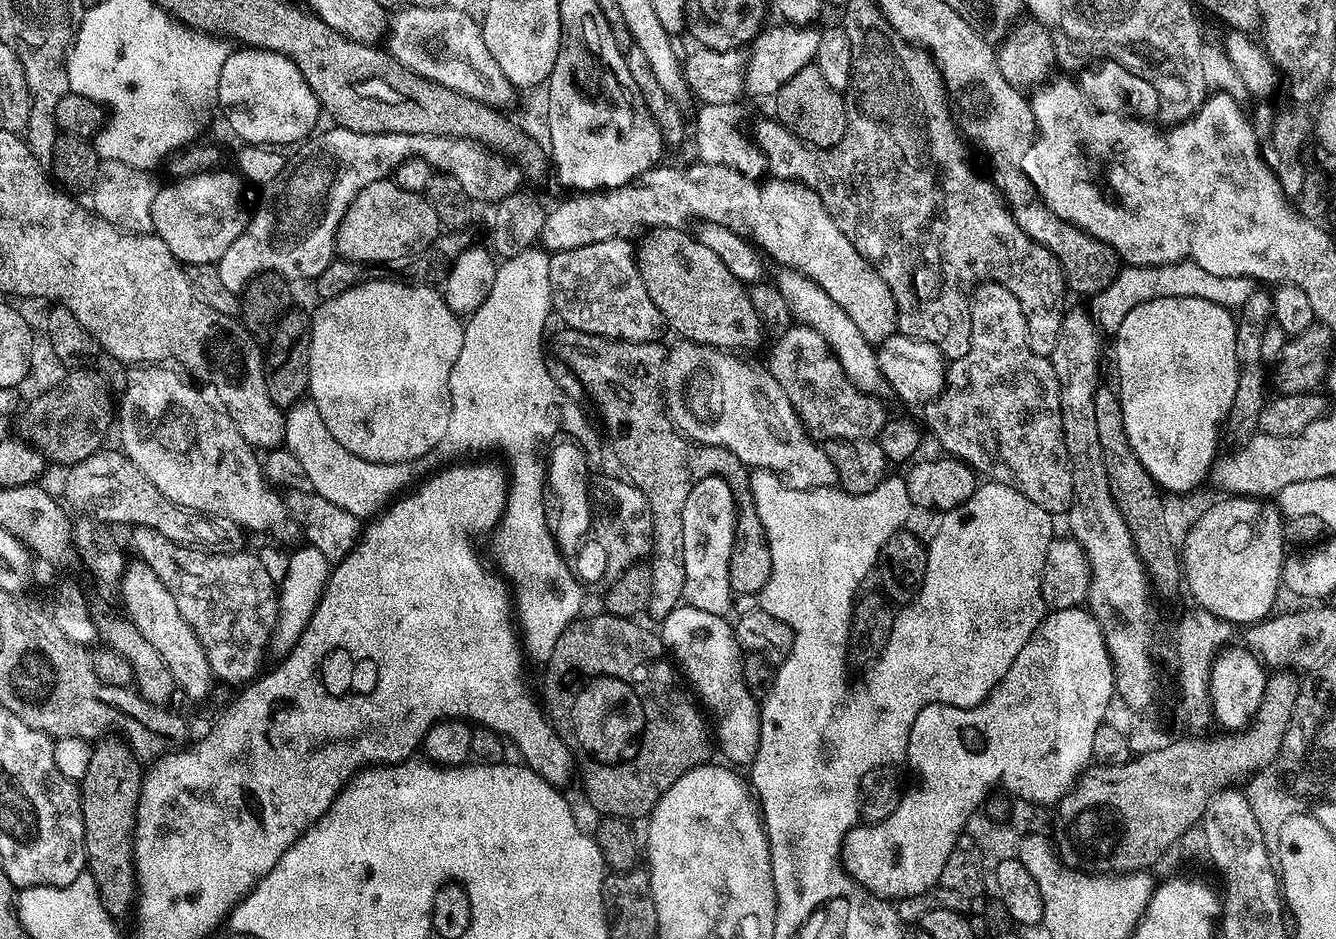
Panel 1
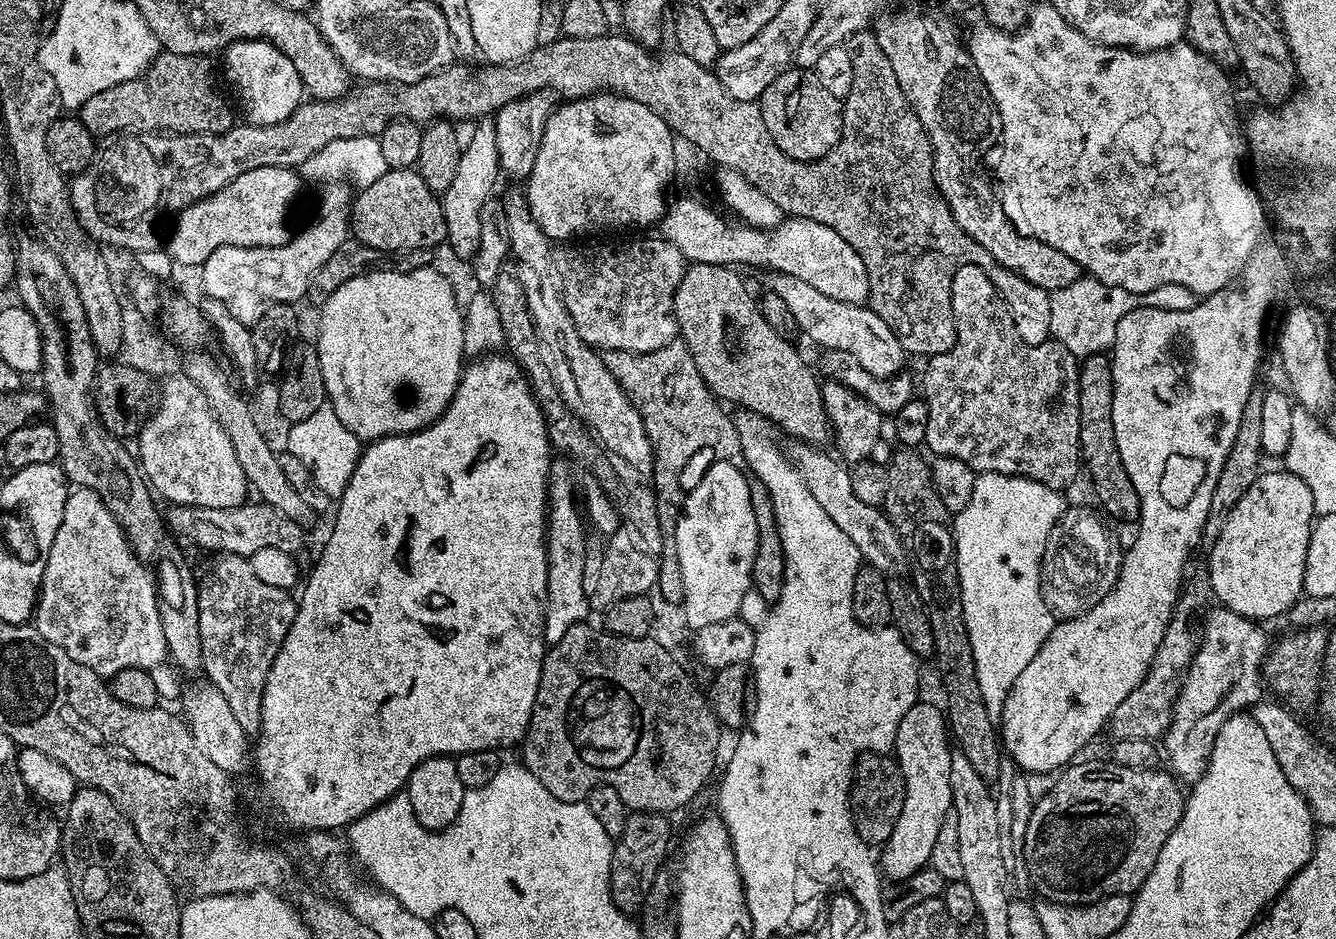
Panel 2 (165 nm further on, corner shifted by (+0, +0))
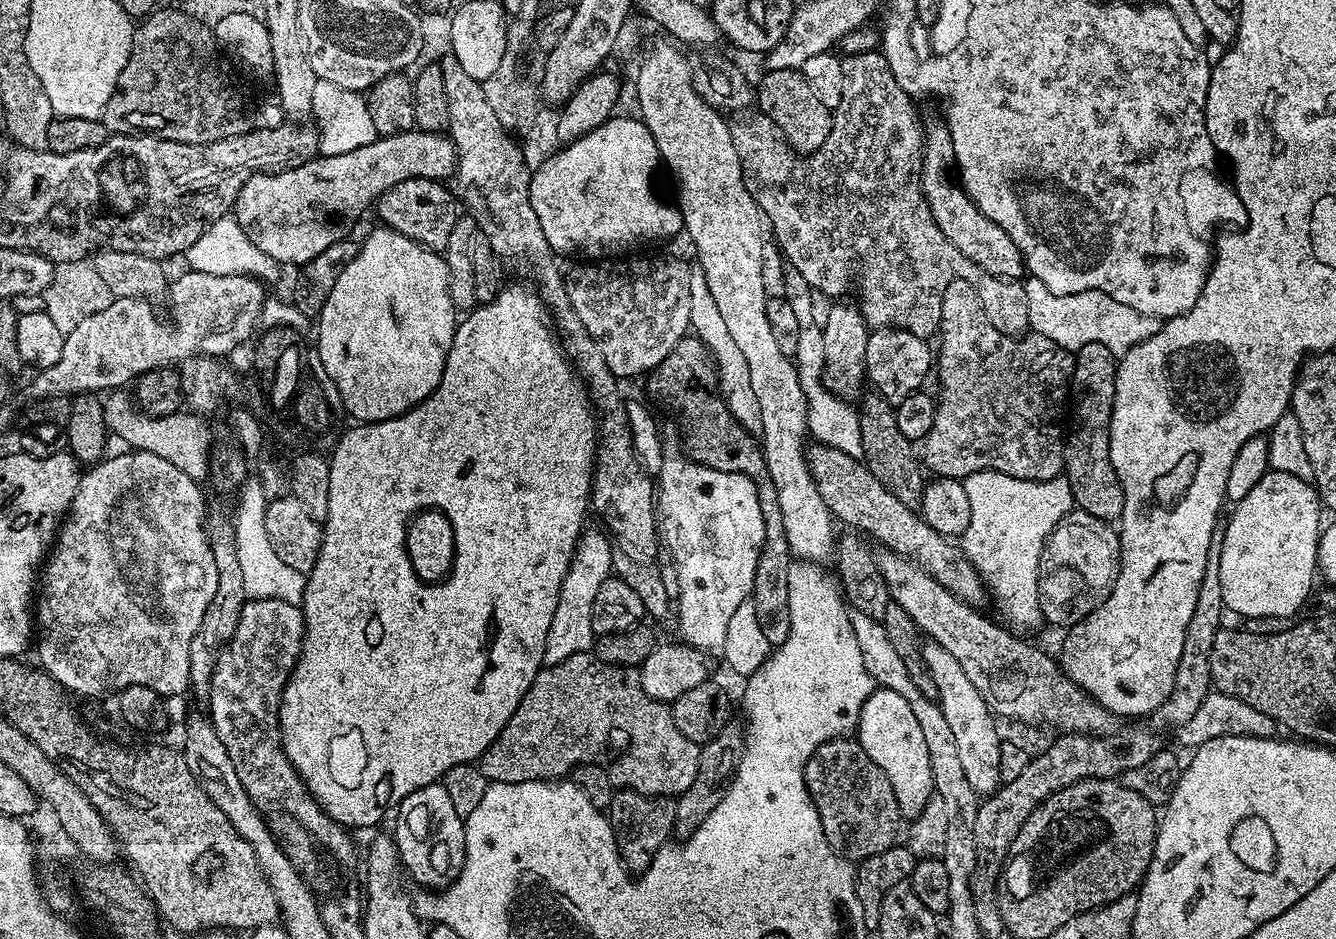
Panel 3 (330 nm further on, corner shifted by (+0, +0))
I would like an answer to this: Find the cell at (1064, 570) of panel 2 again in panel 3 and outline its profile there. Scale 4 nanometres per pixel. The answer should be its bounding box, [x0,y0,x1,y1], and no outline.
[1038,510,1120,626]

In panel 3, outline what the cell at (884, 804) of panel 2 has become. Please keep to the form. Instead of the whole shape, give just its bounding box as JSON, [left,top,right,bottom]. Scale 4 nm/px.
[804,738,902,862]

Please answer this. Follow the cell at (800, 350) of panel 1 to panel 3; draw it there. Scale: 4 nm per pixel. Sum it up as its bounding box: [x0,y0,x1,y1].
[866,328,934,406]

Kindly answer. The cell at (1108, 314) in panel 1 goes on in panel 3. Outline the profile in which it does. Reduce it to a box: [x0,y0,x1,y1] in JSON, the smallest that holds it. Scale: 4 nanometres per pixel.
[1023,277,1163,358]

